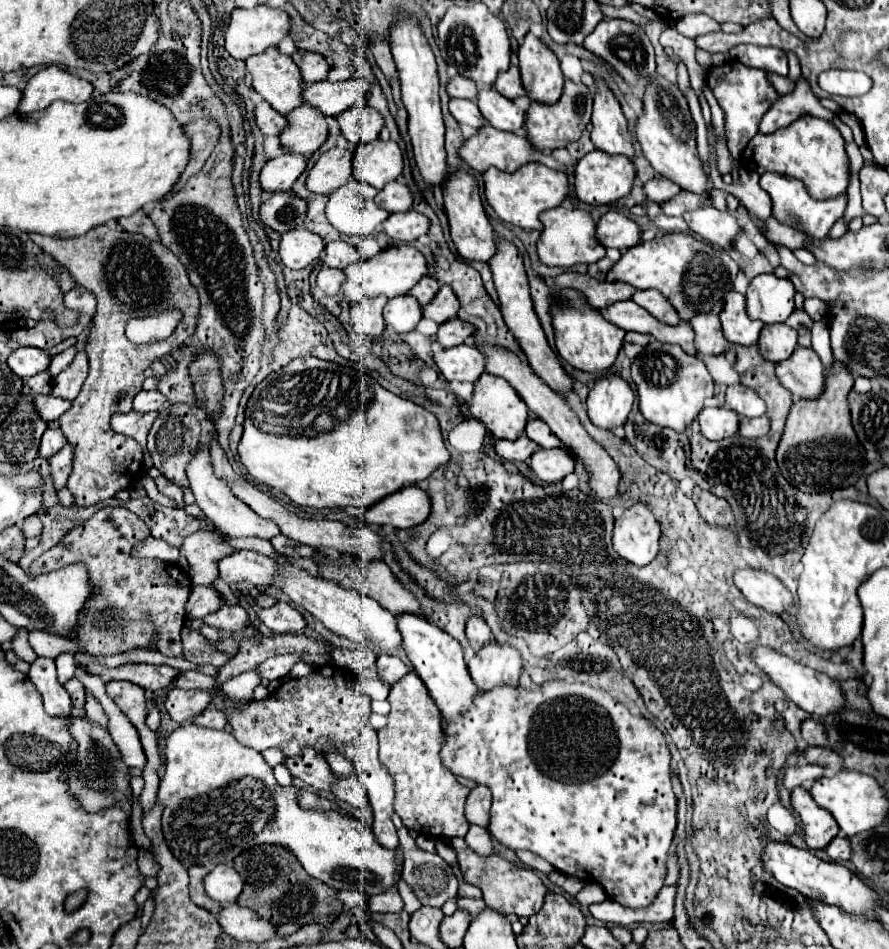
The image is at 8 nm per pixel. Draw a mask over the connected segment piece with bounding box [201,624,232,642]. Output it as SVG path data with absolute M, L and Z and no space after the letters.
M203 624L201 628L201 634L204 636L206 640L210 642L215 642L220 638L228 638L232 636L232 634L228 632L222 632L220 630L216 630L215 628L212 628L206 624Z

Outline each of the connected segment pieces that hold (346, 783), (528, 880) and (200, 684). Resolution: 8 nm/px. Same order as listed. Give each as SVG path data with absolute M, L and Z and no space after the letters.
M356 774L350 778L338 778L338 782L332 788L332 794L338 800L342 800L342 802L358 808L358 810L366 810L370 806L366 790L362 788L362 782L358 780Z
M452 838L450 846L458 854L458 864L460 864L462 872L466 874L466 882L470 882L482 890L484 902L488 908L494 908L496 912L502 912L502 914L516 914L516 916L526 916L526 918L530 918L532 914L538 912L538 908L544 902L544 896L548 894L548 888L536 876L534 870L516 866L516 864L508 862L506 858L502 858L500 854L480 856L474 850L470 850L470 846L466 844L464 838Z
M186 670L186 672L180 672L170 688L184 688L184 690L190 690L190 688L200 688L200 690L212 690L214 686L214 678L212 676L206 676L206 674L200 674L196 670Z

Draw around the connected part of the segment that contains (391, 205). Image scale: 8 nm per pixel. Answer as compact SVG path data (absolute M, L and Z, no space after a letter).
M400 180L388 182L378 194L376 194L376 204L384 208L386 212L406 212L412 206L412 194L408 186Z

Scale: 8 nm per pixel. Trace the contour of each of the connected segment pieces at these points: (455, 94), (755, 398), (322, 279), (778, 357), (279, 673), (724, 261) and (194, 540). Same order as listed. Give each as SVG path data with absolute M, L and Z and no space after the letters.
M456 74L456 76L450 78L446 90L448 90L448 94L450 94L452 98L466 98L466 100L474 100L474 96L478 94L476 84L474 84L472 80L460 76L460 74Z
M734 384L734 386L728 386L726 390L726 406L730 410L734 410L740 418L754 418L754 416L762 416L766 414L766 404L760 400L760 396L742 386L742 384Z
M322 266L320 272L318 272L318 288L326 294L326 296L334 296L338 294L340 286L342 286L342 280L344 280L344 272L338 270L338 268L326 268Z
M764 324L758 348L764 360L782 362L796 350L796 330L788 324Z
M274 656L266 662L262 662L256 672L262 680L266 682L272 682L272 680L278 680L278 678L284 678L288 676L288 672L292 670L292 666L300 660L300 656Z
M670 234L650 242L628 248L622 258L610 268L608 282L626 282L636 290L656 288L674 306L682 322L712 312L724 294L732 290L732 276L738 274L738 264L722 250L712 244L694 238L692 234Z
M198 530L196 534L188 536L184 540L184 546L192 546L186 550L186 558L190 562L190 580L192 584L202 586L212 586L216 582L218 560L236 551L208 530Z

